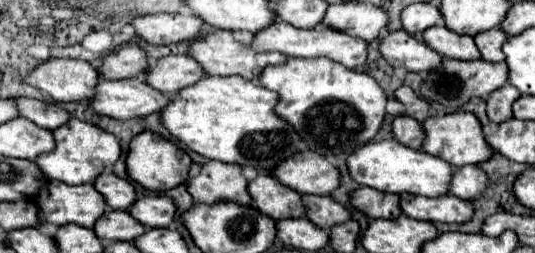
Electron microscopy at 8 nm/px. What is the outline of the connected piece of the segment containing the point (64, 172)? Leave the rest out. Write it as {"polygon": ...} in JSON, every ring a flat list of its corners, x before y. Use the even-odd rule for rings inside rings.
{"polygon":[[71,118,67,124,55,128,53,138,55,138,55,150,37,156,35,164,47,178,59,180,59,182,65,182,71,186,95,182,95,176,99,176,101,172,111,168,121,156,119,140,115,140,109,132,103,132,101,128,97,128,89,122,81,122,77,118]]}

